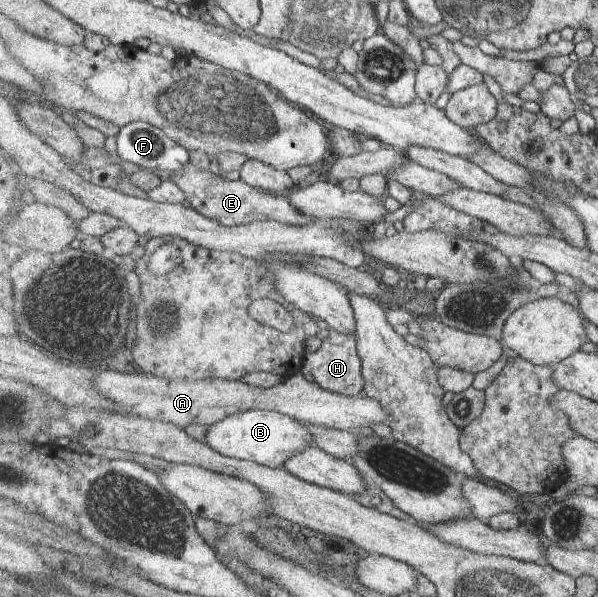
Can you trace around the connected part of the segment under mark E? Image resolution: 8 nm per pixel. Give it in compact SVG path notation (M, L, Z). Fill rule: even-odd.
M188 165L172 172L168 177L183 191L191 208L204 216L216 220L224 226L236 226L251 222L278 220L284 224L312 224L315 218L300 214L288 197L276 196L275 193L262 191L246 184L241 178L237 181L228 181L222 176L211 173L209 170L196 169Z

